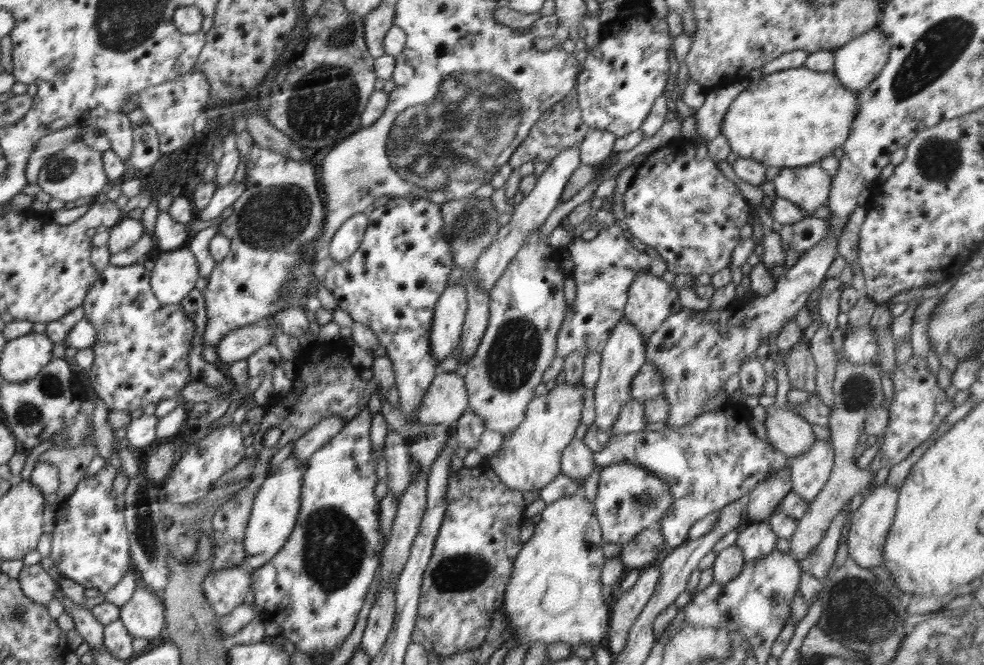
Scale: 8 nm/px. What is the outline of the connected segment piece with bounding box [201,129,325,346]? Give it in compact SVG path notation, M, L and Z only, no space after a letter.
M246 130L236 131L235 142L237 144L237 149L241 154L242 159L247 160L247 172L245 174L246 178L246 188L245 191L238 197L238 200L233 204L232 214L224 219L222 223L218 226L218 233L223 234L226 238L230 239L231 248L227 256L216 264L213 271L208 276L207 286L201 290L204 302L205 302L205 331L202 337L203 344L206 346L217 345L223 337L230 335L234 330L242 328L243 326L254 324L259 320L266 319L280 310L284 310L290 307L298 307L304 305L304 300L306 297L313 293L316 285L316 279L312 273L312 257L306 255L306 248L310 248L309 244L315 243L315 240L322 234L323 220L325 219L325 207L322 204L320 195L318 195L318 187L316 186L316 168L310 160L304 159L304 161L294 161L293 159L284 156L281 152L274 152L269 148L260 148L251 137L251 134Z

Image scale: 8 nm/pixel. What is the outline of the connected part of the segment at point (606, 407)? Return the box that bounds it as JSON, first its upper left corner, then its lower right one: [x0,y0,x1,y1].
[590,318,646,430]

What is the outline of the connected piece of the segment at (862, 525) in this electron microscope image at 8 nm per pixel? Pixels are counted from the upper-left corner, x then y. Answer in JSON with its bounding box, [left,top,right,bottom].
[847,484,898,567]

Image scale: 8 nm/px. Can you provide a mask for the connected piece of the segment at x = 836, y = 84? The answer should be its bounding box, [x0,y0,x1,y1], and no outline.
[720,66,859,168]

